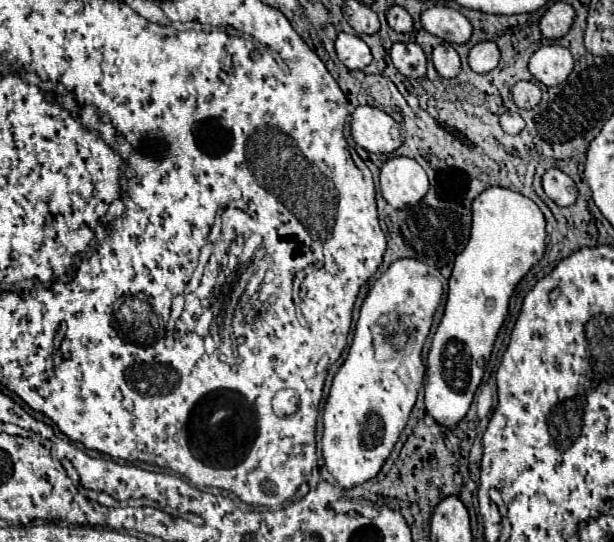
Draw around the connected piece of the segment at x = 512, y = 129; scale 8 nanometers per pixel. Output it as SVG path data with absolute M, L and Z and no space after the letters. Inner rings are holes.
M503 112L501 114L501 128L507 134L517 134L517 132L521 132L525 128L525 122L517 112Z

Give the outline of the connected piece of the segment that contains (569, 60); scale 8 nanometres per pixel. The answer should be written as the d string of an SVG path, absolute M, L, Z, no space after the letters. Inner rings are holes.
M559 44L541 46L529 60L529 72L545 86L557 86L573 70L573 56Z

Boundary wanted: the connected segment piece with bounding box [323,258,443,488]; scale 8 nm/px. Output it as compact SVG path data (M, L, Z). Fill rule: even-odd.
M413 258L395 260L369 288L349 354L333 378L323 410L323 458L341 488L375 478L399 440L423 382L421 348L441 294L435 270Z

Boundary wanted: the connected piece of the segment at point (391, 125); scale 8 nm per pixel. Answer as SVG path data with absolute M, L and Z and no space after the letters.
M375 106L355 108L351 114L351 136L361 148L373 154L389 154L405 140L401 126L387 112Z

